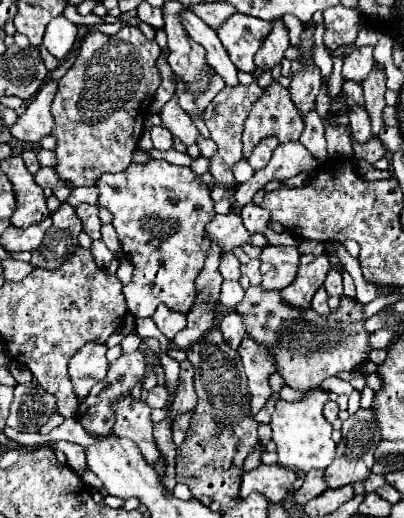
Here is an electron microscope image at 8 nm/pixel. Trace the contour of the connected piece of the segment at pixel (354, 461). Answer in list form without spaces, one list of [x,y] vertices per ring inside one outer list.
[[[367,408],[367,410],[357,410],[355,414],[351,414],[345,422],[343,422],[343,440],[341,444],[337,444],[337,452],[335,452],[335,460],[333,464],[325,470],[325,480],[329,484],[329,488],[339,488],[345,484],[355,484],[355,482],[363,482],[369,474],[371,474],[371,466],[375,464],[375,446],[379,446],[381,442],[381,434],[379,434],[379,424],[375,422],[375,410]]]

